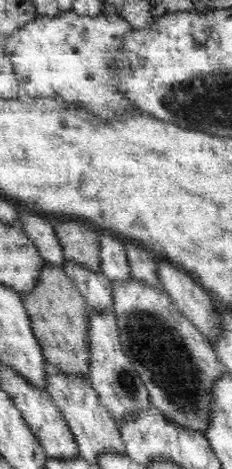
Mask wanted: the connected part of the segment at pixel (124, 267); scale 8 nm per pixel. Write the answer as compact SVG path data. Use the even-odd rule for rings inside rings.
M100 232L101 272L115 283L128 283L132 279L130 263L124 241L112 234Z

